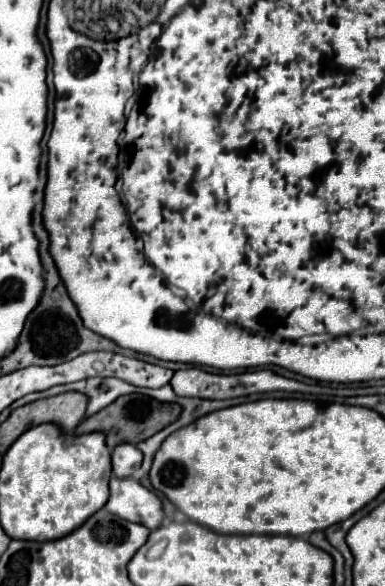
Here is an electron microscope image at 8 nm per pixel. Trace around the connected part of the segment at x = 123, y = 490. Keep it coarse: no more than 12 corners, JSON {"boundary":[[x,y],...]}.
{"boundary":[[137,479],[109,481],[105,509],[157,529],[161,499]]}

